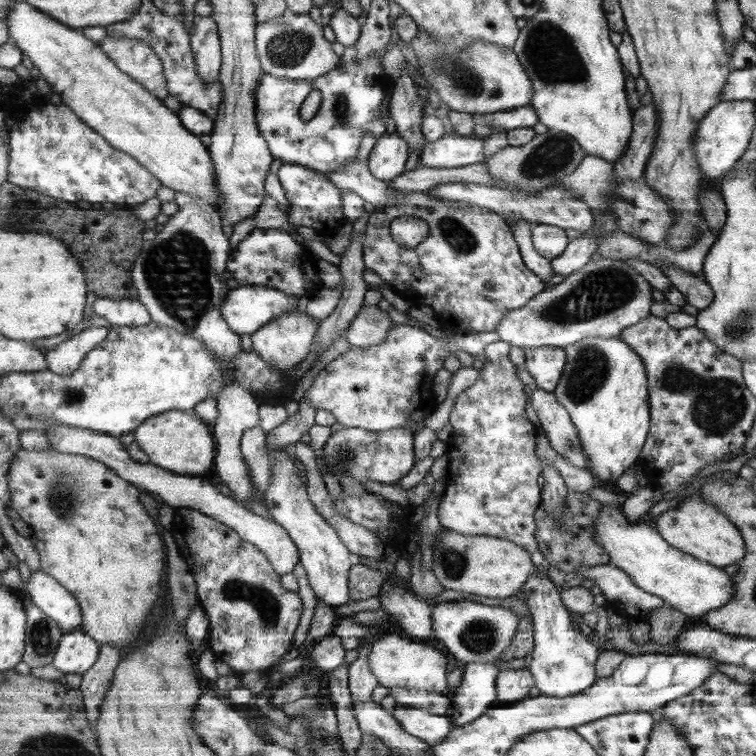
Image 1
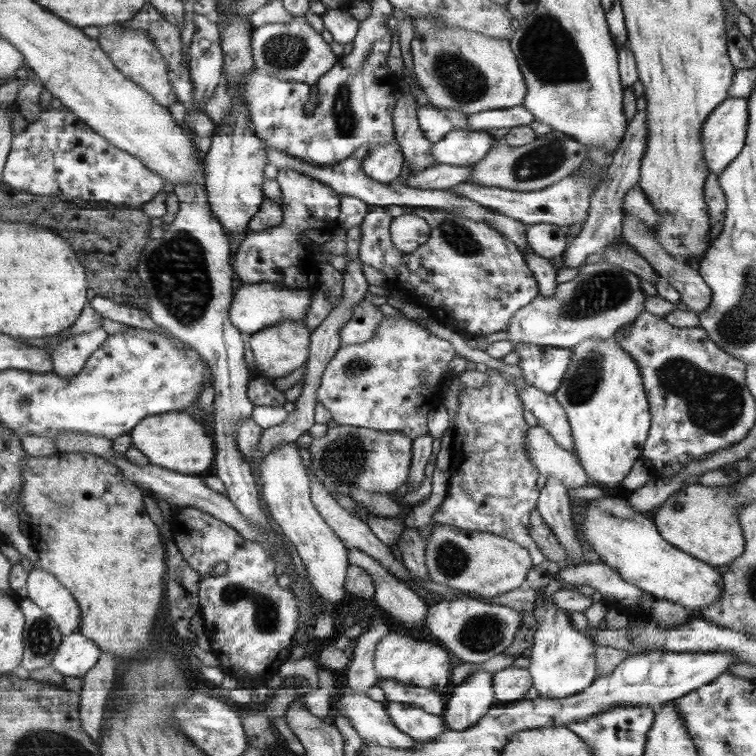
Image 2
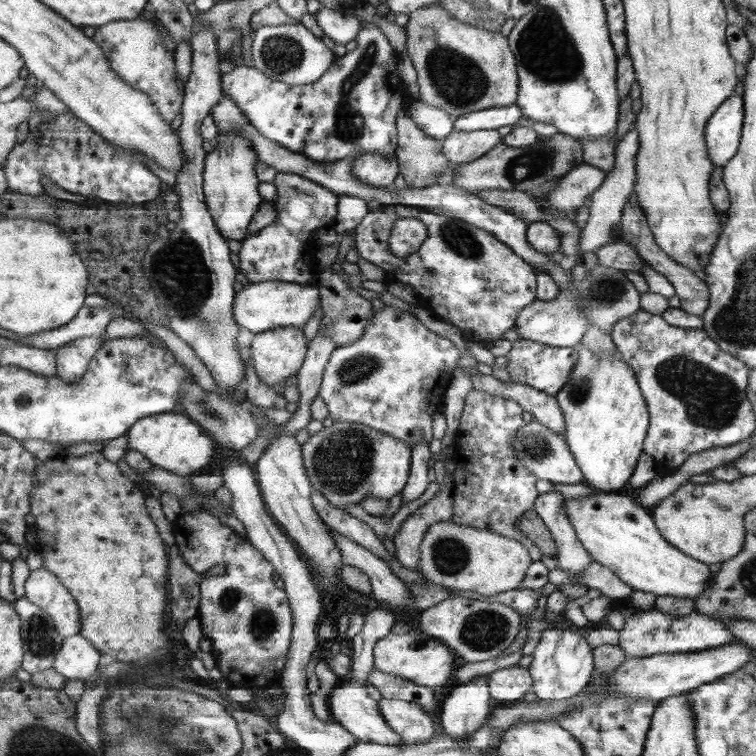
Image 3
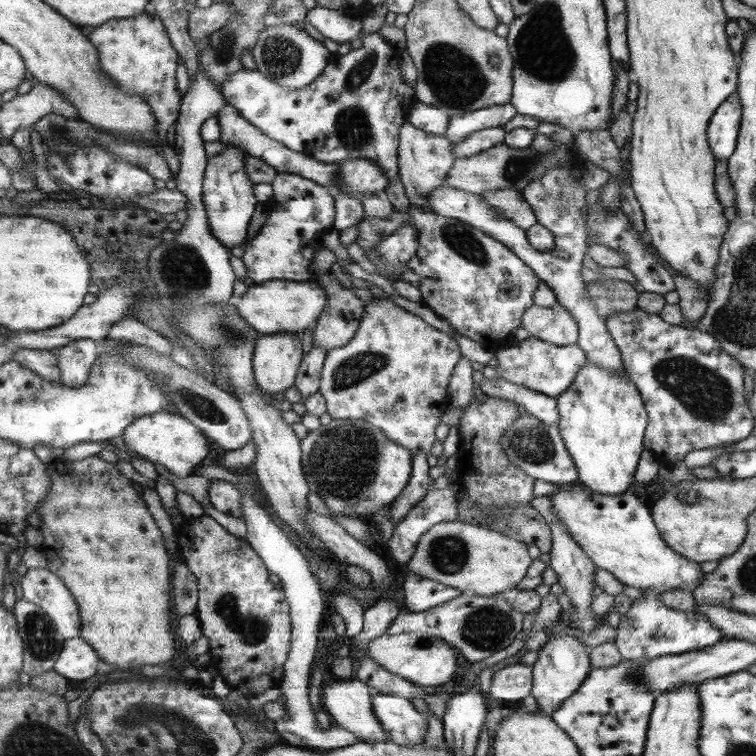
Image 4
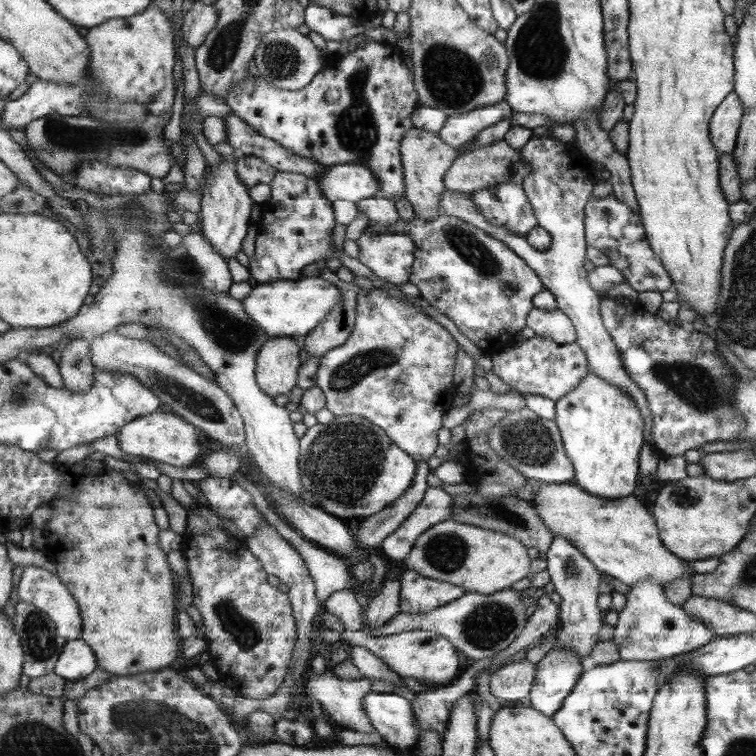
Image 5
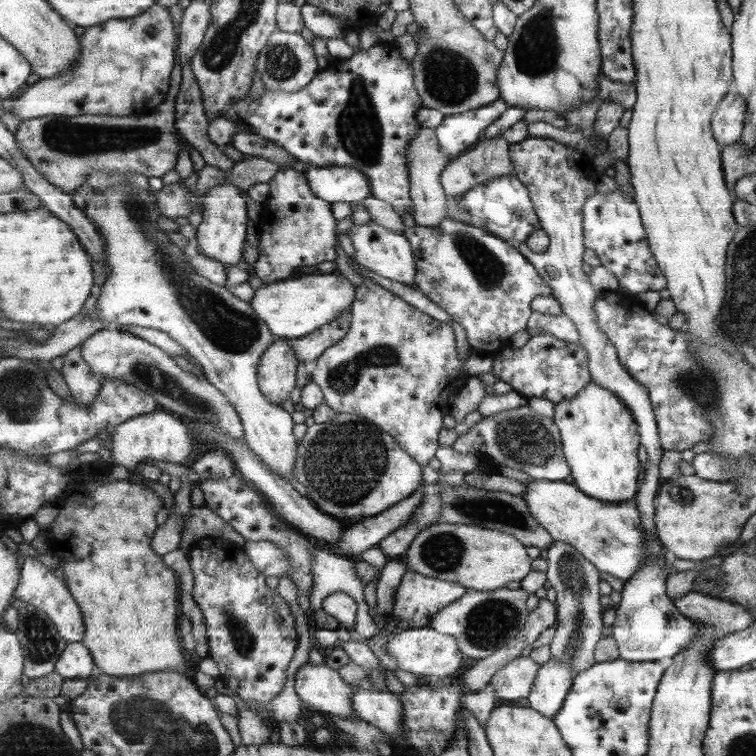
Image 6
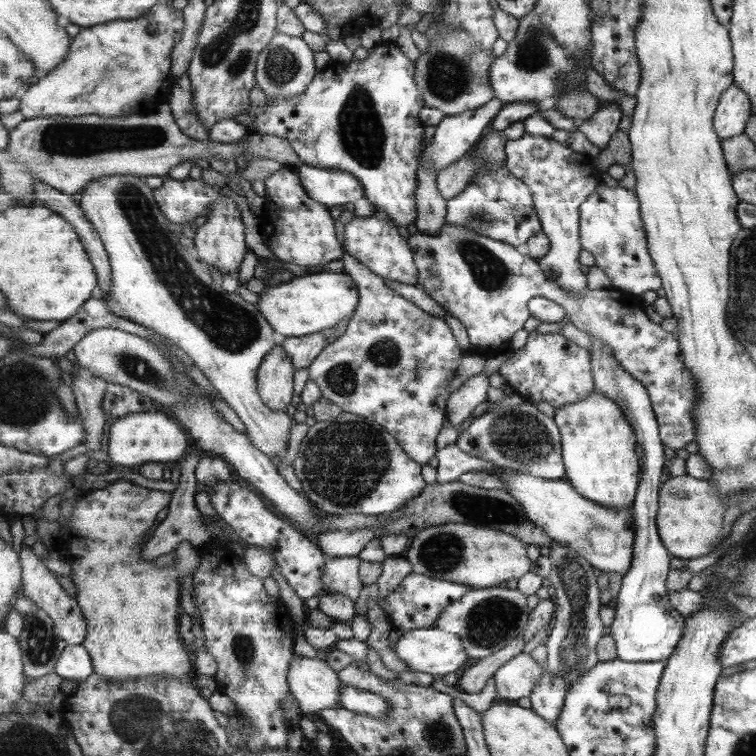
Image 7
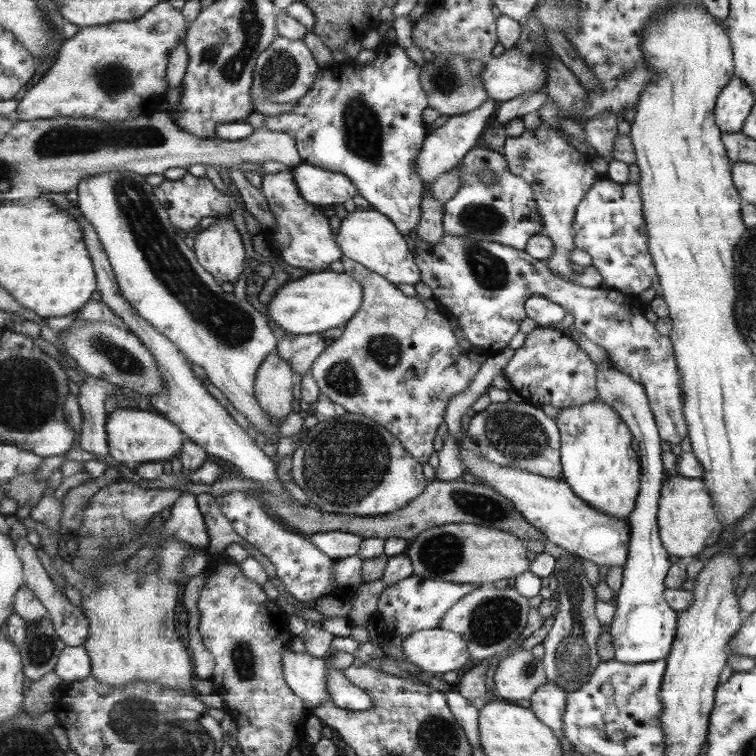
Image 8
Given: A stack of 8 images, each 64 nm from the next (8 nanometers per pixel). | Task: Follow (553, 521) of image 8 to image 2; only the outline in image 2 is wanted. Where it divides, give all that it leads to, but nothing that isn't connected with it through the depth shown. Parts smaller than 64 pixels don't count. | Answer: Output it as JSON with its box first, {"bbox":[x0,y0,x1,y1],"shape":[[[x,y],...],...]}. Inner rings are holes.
{"bbox":[577,495,723,616],"shape":[[[608,495],[589,500],[577,524],[583,540],[601,558],[601,562],[645,594],[656,599],[671,600],[698,616],[699,610],[712,604],[723,591],[722,574],[714,565],[706,564],[683,549],[677,549],[659,532],[655,521],[630,508],[626,495]]]}

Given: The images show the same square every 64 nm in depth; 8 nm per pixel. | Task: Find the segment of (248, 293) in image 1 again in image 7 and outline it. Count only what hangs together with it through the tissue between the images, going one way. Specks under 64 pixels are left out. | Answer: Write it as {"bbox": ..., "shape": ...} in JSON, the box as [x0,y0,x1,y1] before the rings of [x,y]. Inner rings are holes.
{"bbox":[256,271,359,338],"shape":[[[321,271],[306,276],[294,277],[275,288],[260,293],[256,308],[275,329],[286,337],[307,338],[308,336],[346,323],[359,304],[358,285],[345,273],[334,274]]]}

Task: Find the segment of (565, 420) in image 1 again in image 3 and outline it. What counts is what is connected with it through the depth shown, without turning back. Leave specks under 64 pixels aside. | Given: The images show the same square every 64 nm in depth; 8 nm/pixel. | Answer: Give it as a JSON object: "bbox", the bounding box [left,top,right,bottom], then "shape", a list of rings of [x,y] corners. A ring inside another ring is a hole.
{"bbox":[470,375,565,436],"shape":[[[493,375],[470,376],[475,390],[487,392],[493,396],[504,396],[516,400],[526,412],[530,412],[540,424],[563,436],[565,429],[564,415],[555,396],[540,392],[531,386],[520,383],[506,383]]]}

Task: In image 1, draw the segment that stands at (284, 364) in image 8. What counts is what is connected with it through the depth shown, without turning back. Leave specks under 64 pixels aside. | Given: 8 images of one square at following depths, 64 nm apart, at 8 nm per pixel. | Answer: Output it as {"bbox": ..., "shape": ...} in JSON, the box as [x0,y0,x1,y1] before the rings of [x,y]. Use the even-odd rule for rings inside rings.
{"bbox":[250,308,319,371],"shape":[[[302,308],[288,311],[276,319],[272,319],[272,322],[268,322],[260,330],[252,333],[250,338],[252,339],[253,351],[264,363],[278,369],[278,371],[290,370],[290,368],[298,367],[310,354],[310,348],[312,348],[318,330],[319,322]]]}

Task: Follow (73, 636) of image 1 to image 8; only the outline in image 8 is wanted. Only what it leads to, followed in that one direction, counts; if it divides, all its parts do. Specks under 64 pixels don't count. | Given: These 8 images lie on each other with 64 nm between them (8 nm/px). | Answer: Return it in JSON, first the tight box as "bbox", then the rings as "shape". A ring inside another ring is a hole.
{"bbox":[56,646,91,684],"shape":[[[68,646],[56,671],[68,684],[87,679],[91,675],[91,657],[87,649],[84,646]]]}

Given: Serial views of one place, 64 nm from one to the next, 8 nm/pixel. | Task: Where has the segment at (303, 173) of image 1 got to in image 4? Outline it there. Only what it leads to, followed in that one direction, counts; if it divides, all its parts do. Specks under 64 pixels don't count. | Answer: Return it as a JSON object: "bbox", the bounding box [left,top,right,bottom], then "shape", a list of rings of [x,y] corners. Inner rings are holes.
{"bbox":[242,173,334,284],"shape":[[[277,173],[272,181],[273,195],[267,201],[270,212],[260,233],[250,242],[245,242],[246,250],[242,260],[247,271],[247,280],[262,284],[273,277],[282,280],[304,282],[310,280],[309,267],[316,250],[320,250],[320,236],[332,228],[334,223],[334,198],[307,177],[296,173]]]}

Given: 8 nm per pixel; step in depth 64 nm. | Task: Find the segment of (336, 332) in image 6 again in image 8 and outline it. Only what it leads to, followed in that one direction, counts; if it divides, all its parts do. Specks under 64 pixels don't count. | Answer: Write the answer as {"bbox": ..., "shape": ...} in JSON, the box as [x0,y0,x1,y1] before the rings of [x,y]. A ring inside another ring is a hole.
{"bbox":[278,333,330,376],"shape":[[[323,333],[313,335],[284,334],[278,341],[279,356],[285,358],[296,375],[304,376],[312,369],[318,355],[330,344],[328,336]]]}

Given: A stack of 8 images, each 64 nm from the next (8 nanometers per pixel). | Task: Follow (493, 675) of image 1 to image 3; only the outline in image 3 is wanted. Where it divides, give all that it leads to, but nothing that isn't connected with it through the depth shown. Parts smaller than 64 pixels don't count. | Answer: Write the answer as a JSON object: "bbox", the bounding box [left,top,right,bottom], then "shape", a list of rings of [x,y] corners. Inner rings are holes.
{"bbox":[438,675,491,741],"shape":[[[484,675],[458,685],[441,703],[438,713],[444,733],[456,741],[470,739],[491,714],[491,693]]]}

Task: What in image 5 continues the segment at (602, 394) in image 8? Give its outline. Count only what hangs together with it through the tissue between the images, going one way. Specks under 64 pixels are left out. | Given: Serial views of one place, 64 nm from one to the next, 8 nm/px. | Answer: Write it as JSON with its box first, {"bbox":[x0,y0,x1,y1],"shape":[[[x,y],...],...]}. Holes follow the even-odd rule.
{"bbox":[441,136,714,662],"shape":[[[533,136],[521,149],[517,149],[517,152],[523,162],[529,164],[531,168],[531,173],[524,180],[525,189],[541,219],[542,228],[547,229],[547,232],[551,234],[552,246],[548,251],[536,251],[528,245],[526,238],[512,233],[512,230],[492,225],[477,213],[472,199],[469,198],[470,193],[445,190],[441,196],[441,207],[446,211],[446,215],[458,217],[482,229],[496,240],[503,241],[535,270],[545,288],[556,298],[558,309],[571,317],[574,322],[575,331],[578,333],[576,342],[584,348],[592,373],[622,392],[627,392],[627,395],[635,400],[636,408],[639,408],[644,421],[643,441],[652,446],[651,437],[655,422],[647,396],[631,380],[618,345],[603,325],[599,293],[591,288],[587,280],[588,274],[584,269],[587,258],[586,205],[591,200],[592,188],[594,188],[592,176],[586,168],[582,168],[582,160],[570,160],[570,158],[580,158],[580,154],[572,150],[572,145],[558,142],[553,136]],[[652,577],[633,584],[625,596],[626,605],[613,626],[612,638],[625,661],[661,662],[694,651],[714,639],[702,622],[690,618],[681,606],[672,604],[663,584]]]}

